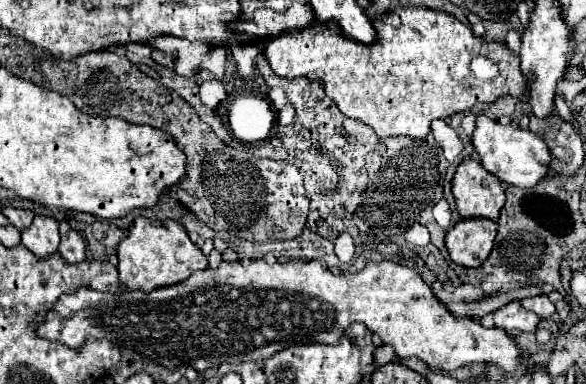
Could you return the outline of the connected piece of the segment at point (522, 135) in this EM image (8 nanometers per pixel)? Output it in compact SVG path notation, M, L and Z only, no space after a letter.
M485 114L477 116L477 128L473 132L473 146L481 158L481 164L487 172L497 176L501 182L519 186L519 188L531 188L535 186L545 174L549 172L551 154L541 140L541 136L533 134L531 130L523 130L513 124L501 124L499 120L491 120Z

